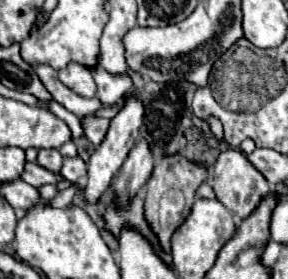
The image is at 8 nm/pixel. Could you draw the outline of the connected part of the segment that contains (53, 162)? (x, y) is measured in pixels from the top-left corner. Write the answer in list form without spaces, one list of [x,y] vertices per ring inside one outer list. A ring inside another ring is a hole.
[[[55,148],[39,150],[37,164],[39,164],[39,166],[43,166],[43,168],[47,168],[47,170],[59,172],[59,170],[61,170],[61,164],[63,164],[63,156],[61,156],[61,154],[59,154],[59,150],[55,150]]]

